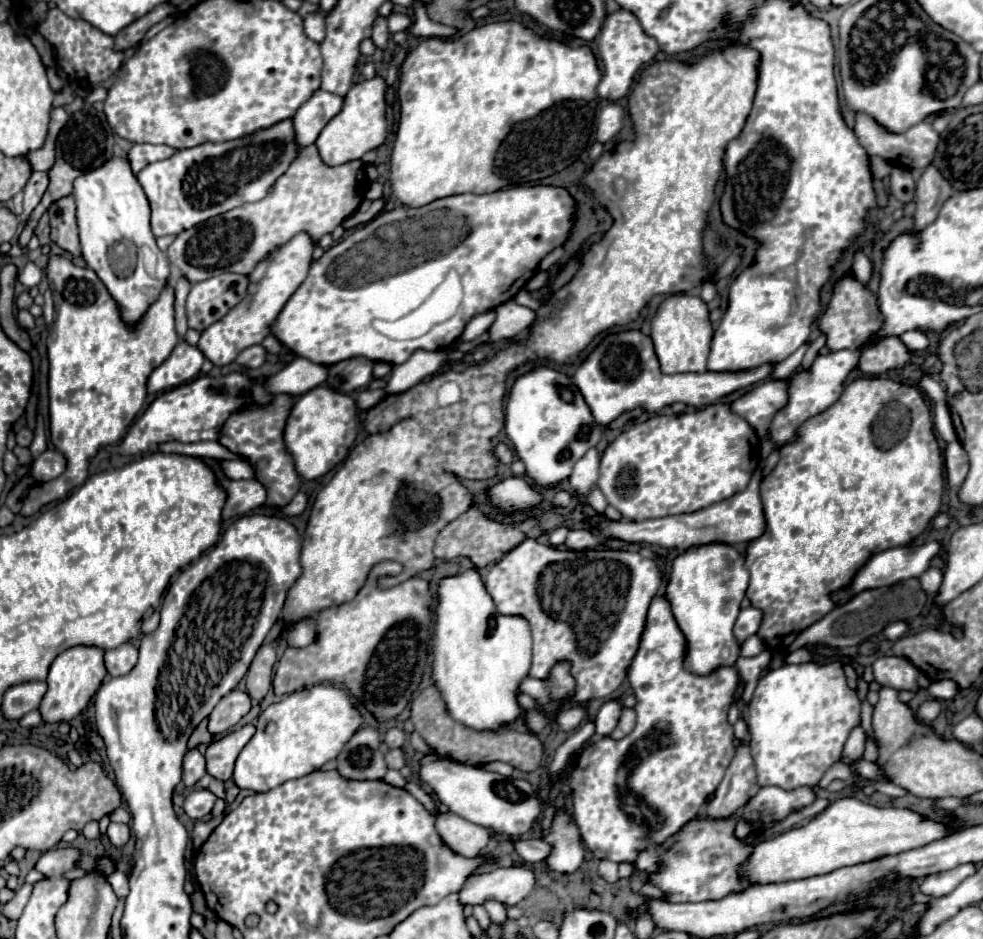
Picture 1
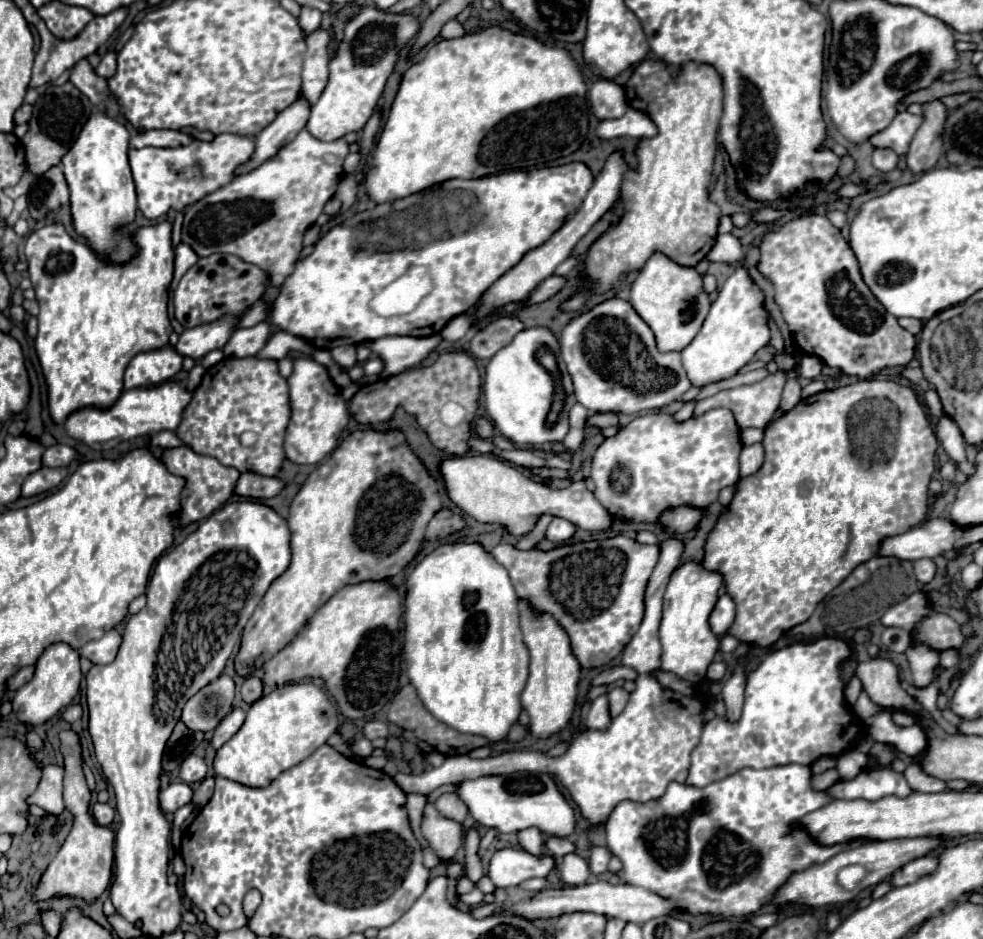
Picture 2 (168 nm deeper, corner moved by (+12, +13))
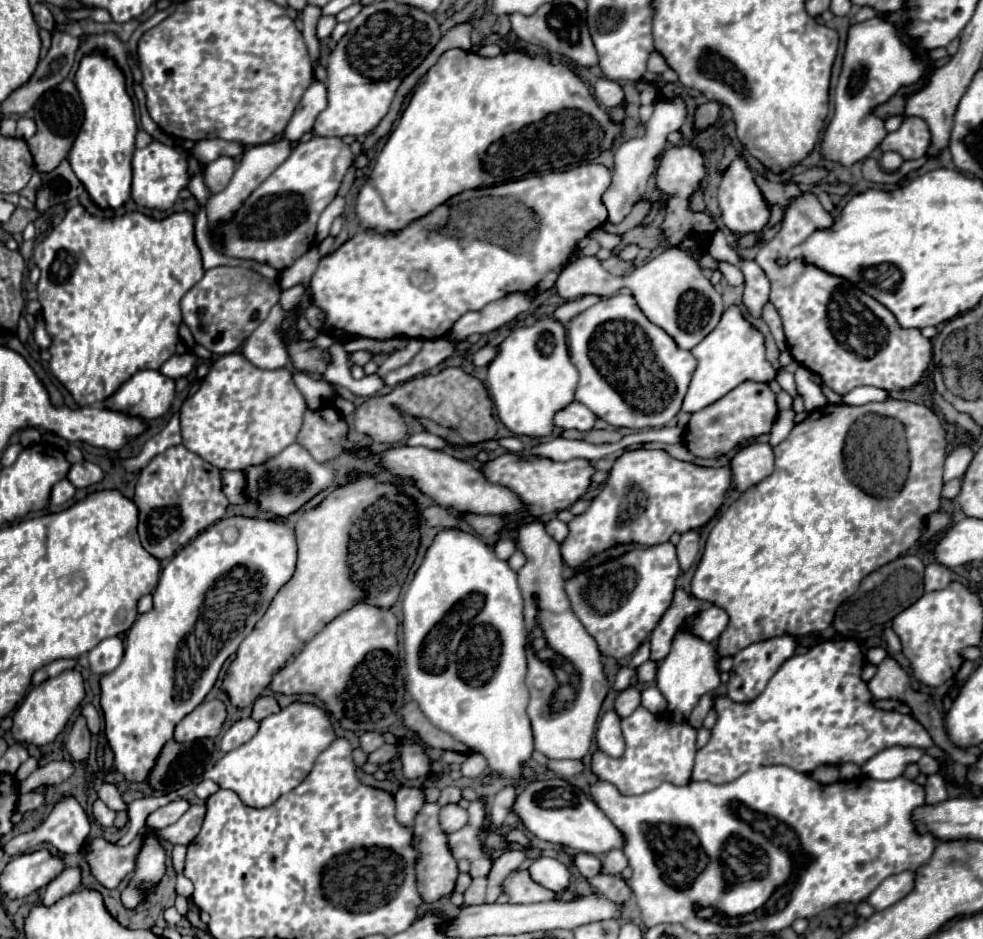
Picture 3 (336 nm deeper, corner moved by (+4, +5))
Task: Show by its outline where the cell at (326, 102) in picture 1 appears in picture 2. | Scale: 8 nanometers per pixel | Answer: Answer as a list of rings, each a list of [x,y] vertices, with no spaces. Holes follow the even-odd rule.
[[[299,97],[285,111],[281,111],[275,117],[275,121],[255,137],[257,139],[255,153],[251,155],[251,159],[243,167],[237,169],[237,175],[255,169],[263,161],[271,159],[285,143],[293,141],[297,137],[297,133],[305,127],[305,123],[309,119],[309,109],[311,109],[309,101],[305,97]]]

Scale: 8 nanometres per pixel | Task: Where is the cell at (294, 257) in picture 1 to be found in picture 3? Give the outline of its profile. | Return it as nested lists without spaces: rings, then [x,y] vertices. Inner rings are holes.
[[[185,353],[185,355],[173,355],[171,359],[167,359],[161,367],[159,367],[159,373],[169,377],[169,379],[179,379],[179,377],[185,377],[193,371],[197,359],[195,355],[191,353]]]

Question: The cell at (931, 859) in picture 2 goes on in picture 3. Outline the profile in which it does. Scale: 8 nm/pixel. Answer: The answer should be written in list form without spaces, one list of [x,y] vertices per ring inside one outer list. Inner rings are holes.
[[[911,871],[891,875],[867,897],[867,903],[875,911],[883,911],[885,907],[891,907],[893,903],[903,899],[913,889],[913,879],[915,879],[915,873],[911,873]]]

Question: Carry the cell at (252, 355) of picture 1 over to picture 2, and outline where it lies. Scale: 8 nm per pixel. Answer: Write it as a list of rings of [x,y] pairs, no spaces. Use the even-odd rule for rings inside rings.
[[[257,323],[251,329],[237,329],[233,333],[233,337],[227,341],[227,345],[223,347],[225,357],[253,357],[257,355],[257,351],[263,349],[263,345],[269,339],[269,323]]]

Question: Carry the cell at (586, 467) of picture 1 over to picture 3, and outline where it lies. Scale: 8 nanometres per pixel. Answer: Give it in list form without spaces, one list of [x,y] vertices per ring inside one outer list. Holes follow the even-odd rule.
[[[573,401],[573,403],[569,403],[569,407],[563,407],[561,411],[557,411],[557,415],[553,417],[553,423],[559,429],[589,431],[589,429],[593,429],[595,419],[597,417],[585,405],[581,405],[579,401]]]

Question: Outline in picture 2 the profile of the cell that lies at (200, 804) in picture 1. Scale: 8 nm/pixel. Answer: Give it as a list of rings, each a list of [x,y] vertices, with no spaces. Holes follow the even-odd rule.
[[[181,781],[171,783],[159,795],[161,811],[163,813],[175,813],[179,807],[183,807],[185,803],[189,803],[191,799],[193,799],[193,789],[187,783],[181,783]]]

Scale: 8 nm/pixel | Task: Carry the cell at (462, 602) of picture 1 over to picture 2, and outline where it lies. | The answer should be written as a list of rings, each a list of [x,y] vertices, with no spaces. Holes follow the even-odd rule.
[[[455,543],[431,551],[411,571],[405,597],[405,645],[407,675],[425,709],[445,725],[501,741],[521,711],[521,693],[527,681],[529,651],[519,627],[517,593],[507,571],[479,545]]]

